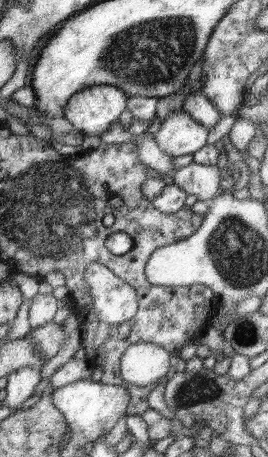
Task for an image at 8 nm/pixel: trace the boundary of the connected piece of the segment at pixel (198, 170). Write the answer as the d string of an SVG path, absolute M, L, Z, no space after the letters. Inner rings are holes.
M189 163L178 168L173 174L174 183L181 187L185 193L195 194L197 200L209 199L221 194L221 179L224 171L217 165L206 165L201 163Z

